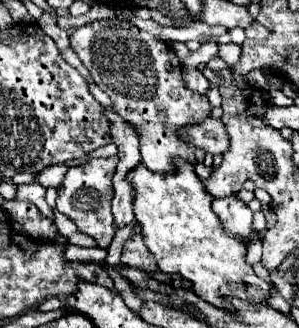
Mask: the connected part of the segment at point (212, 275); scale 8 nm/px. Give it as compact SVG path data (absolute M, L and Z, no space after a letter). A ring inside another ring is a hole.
M142 162L126 174L134 190L134 216L142 226L146 248L156 258L164 274L180 274L192 282L194 292L214 306L234 310L226 298L264 302L270 296L270 284L254 274L246 264L246 244L224 234L220 218L212 212L212 198L206 194L202 180L190 162L174 162L174 174L150 172Z

